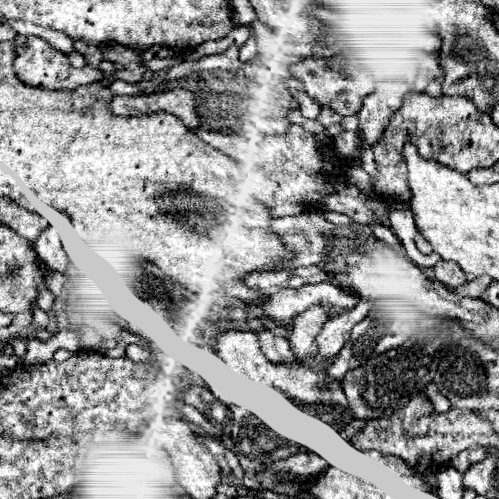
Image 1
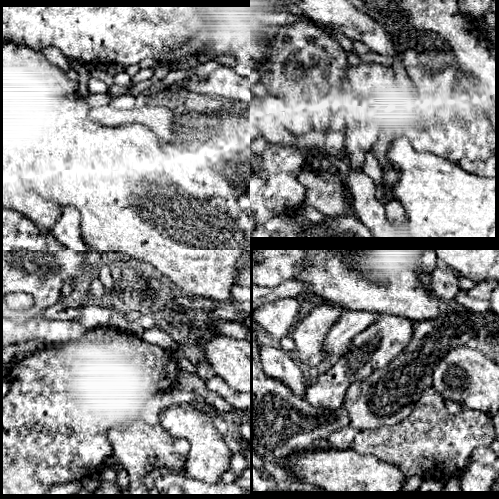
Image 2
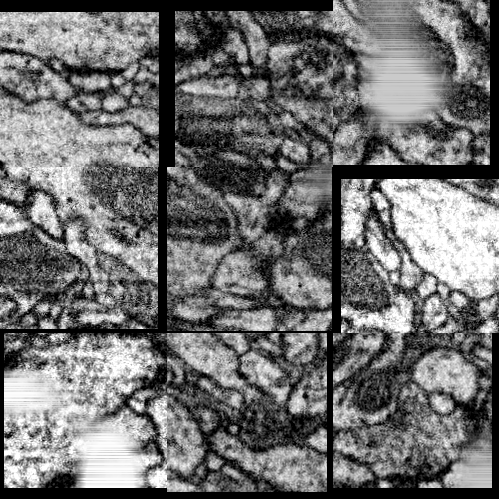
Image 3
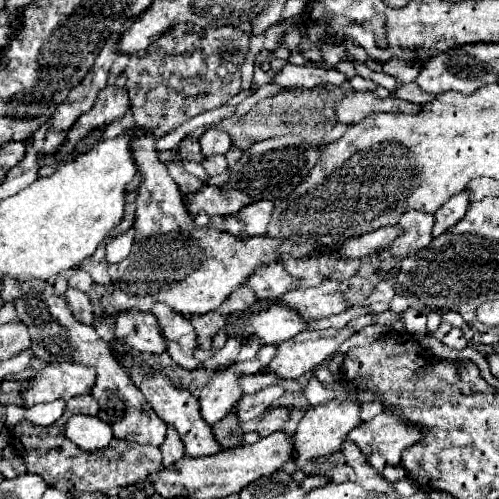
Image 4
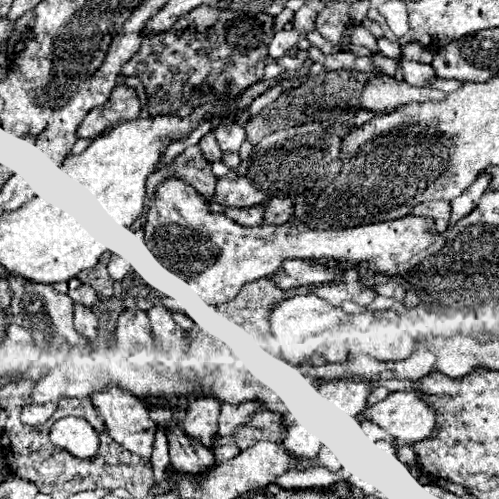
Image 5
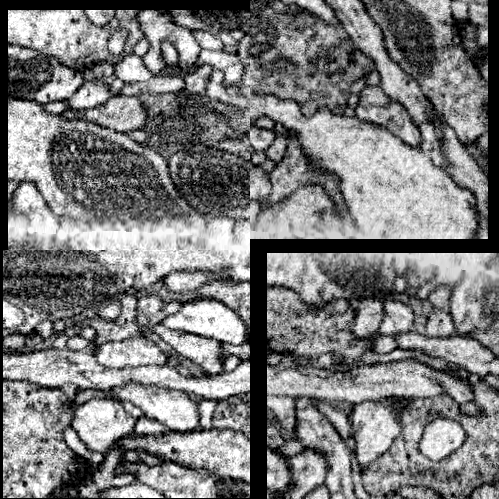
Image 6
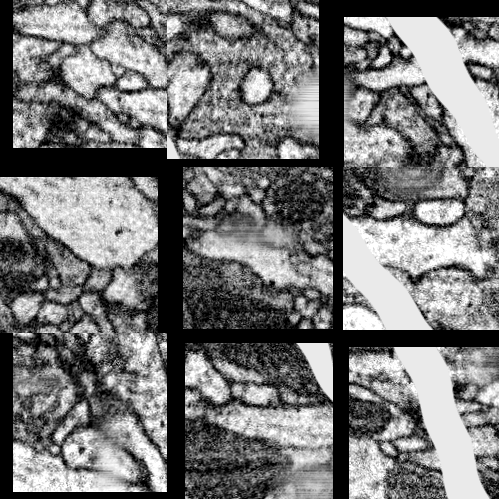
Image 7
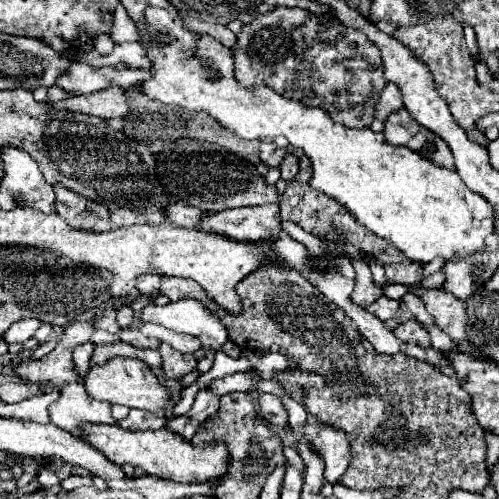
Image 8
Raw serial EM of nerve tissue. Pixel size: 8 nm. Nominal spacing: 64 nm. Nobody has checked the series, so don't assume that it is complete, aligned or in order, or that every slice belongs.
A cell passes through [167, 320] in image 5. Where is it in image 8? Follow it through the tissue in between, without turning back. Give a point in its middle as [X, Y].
[367, 292]

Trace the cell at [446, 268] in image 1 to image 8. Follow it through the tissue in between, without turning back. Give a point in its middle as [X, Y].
[413, 331]

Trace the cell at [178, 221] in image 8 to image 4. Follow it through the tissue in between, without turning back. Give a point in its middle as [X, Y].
[256, 217]

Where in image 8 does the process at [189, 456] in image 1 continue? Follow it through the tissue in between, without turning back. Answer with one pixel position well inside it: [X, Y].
[124, 381]

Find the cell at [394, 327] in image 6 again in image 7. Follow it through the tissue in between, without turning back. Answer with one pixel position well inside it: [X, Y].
[52, 312]

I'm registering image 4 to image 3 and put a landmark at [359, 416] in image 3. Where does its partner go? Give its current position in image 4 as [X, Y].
[131, 428]

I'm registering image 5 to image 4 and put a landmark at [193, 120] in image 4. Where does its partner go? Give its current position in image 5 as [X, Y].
[207, 110]

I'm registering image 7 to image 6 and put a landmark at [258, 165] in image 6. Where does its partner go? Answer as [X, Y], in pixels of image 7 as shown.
[463, 168]

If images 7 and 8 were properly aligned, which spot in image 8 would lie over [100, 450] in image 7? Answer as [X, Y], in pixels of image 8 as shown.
[413, 128]

